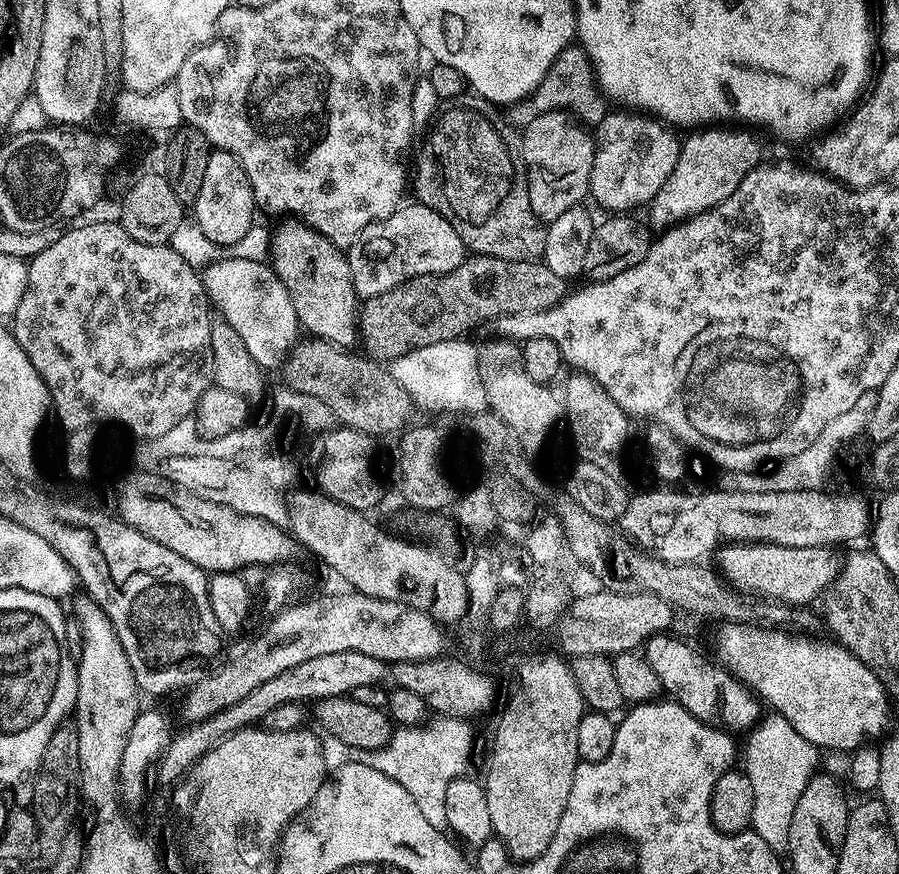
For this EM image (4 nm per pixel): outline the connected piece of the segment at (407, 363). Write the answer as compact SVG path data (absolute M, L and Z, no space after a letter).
M468 338L447 340L434 342L434 346L410 350L405 356L391 361L391 374L412 396L415 405L430 412L471 414L485 411L488 399L486 390L482 390L482 378L478 374L477 345L470 341Z

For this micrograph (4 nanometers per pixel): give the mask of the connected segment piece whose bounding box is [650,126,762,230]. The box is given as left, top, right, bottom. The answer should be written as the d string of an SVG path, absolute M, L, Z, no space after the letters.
M704 126L683 137L678 162L650 205L653 229L671 228L681 220L718 206L738 190L742 180L762 163L760 144L747 131L744 126Z

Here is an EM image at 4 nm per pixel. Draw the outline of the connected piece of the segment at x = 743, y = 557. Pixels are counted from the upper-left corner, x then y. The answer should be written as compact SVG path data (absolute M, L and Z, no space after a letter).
M741 543L732 556L732 565L728 568L727 579L731 587L742 592L752 592L770 600L779 600L781 604L808 606L812 599L821 592L827 593L833 582L840 577L842 556L835 547L795 548L777 544L752 545Z

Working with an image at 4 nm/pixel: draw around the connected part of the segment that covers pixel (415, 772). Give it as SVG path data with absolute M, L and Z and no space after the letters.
M436 718L427 726L419 728L397 727L392 739L385 748L377 752L367 752L346 746L338 742L338 738L328 736L322 743L322 754L325 756L325 766L329 773L334 773L344 764L365 764L386 778L394 778L410 798L414 798L414 806L422 810L426 822L430 826L444 830L446 822L446 786L458 778L455 768L464 760L468 747L472 744L472 728L464 718Z

